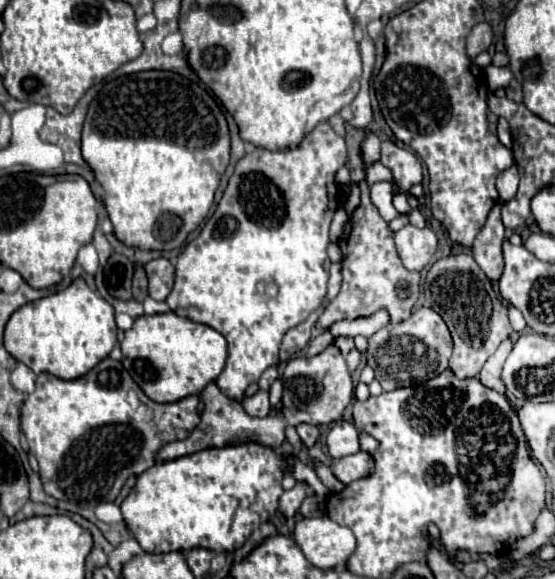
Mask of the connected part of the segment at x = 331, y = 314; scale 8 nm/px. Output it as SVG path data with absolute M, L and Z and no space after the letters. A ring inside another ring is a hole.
M364 180L358 186L362 190L360 206L350 216L348 224L344 226L344 234L338 240L338 246L344 254L344 258L342 258L342 276L344 276L342 288L340 288L340 294L328 304L324 314L318 318L316 328L320 328L320 330L328 330L338 320L354 320L354 318L370 316L380 308L388 310L392 322L404 322L410 316L410 312L418 300L420 274L408 272L402 266L400 256L398 256L396 246L394 246L394 232L390 230L390 224L380 216L378 208L370 202L368 182ZM398 280L404 280L410 286L416 286L414 296L410 296L406 300L398 300L396 290L394 290Z

